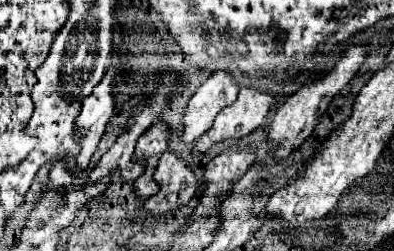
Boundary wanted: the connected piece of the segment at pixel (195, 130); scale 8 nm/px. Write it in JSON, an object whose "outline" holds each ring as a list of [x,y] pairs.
{"outline":[[[225,71],[213,73],[189,99],[187,111],[181,121],[183,123],[181,141],[191,143],[197,137],[201,137],[211,127],[215,115],[237,99],[237,91],[239,87],[229,73]]]}

